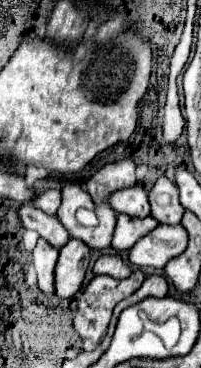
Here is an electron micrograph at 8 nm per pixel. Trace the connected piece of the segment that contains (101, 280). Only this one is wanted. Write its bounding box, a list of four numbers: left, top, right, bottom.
[73,271,145,343]

